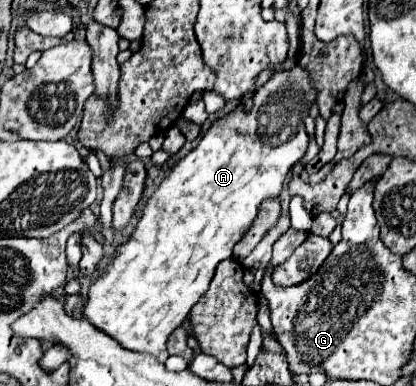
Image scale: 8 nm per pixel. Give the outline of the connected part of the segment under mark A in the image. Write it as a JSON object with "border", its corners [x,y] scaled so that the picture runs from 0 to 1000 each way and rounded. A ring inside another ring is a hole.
{"border":[[[709,163],[700,179],[661,184],[651,210],[613,236],[603,288],[575,267],[502,329],[478,376],[392,464],[353,521],[315,619],[281,650],[257,702],[219,738],[214,785],[200,811],[228,847],[267,868],[300,904],[373,920],[397,940],[406,925],[397,904],[406,868],[450,826],[459,795],[498,754],[517,692],[560,661],[560,635],[608,588],[627,526],[675,505],[690,448],[738,391],[743,350],[728,308],[743,298],[757,246],[762,231],[748,210],[748,184]]]}

